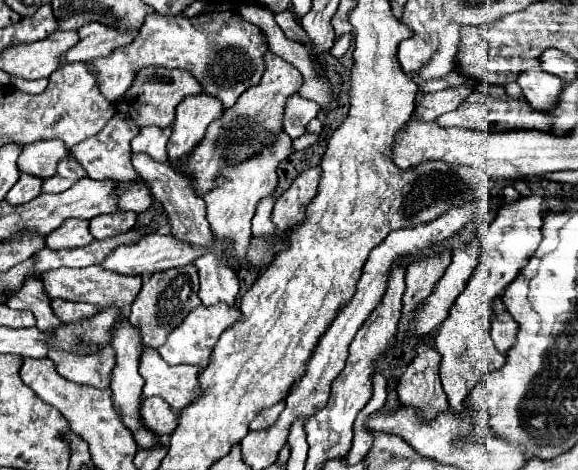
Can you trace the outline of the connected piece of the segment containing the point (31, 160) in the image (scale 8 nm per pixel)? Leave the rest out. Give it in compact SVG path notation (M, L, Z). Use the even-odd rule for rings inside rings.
M59 139L29 143L27 147L23 147L23 153L19 155L19 169L23 173L31 173L41 179L47 179L57 171L59 161L65 159L67 155L69 149Z

